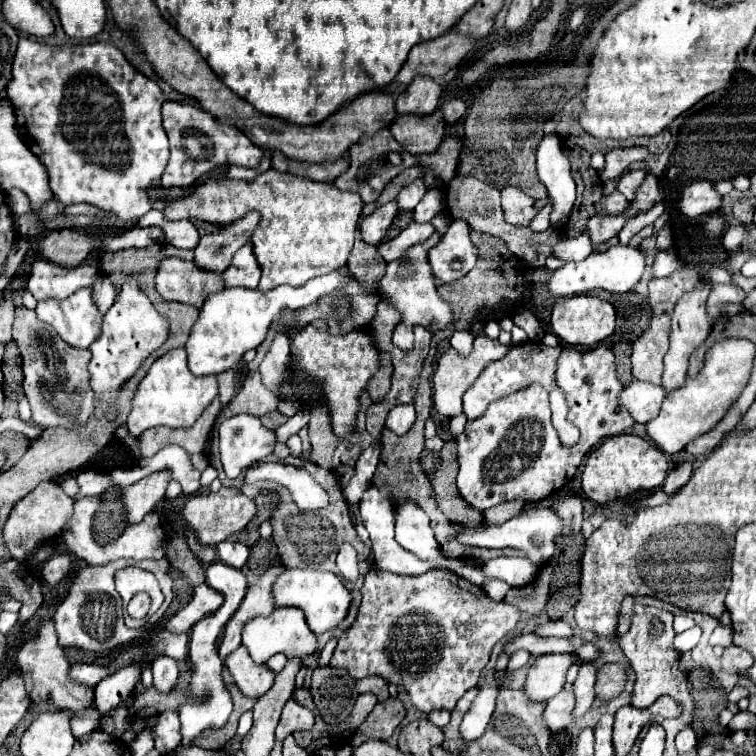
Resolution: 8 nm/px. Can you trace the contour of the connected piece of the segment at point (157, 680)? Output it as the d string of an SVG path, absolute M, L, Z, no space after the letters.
M157 656L151 662L151 672L153 672L153 686L159 692L171 692L177 676L179 676L179 668L177 662L169 656Z

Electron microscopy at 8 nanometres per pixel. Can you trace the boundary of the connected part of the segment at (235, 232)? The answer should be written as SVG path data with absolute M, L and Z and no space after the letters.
M249 212L245 218L233 222L227 228L219 228L209 236L203 236L195 248L195 264L201 270L223 272L231 264L233 254L249 242L249 236L259 224L257 212Z

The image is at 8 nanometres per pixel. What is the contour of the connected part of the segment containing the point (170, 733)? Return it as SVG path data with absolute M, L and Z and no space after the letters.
M175 710L161 712L157 728L155 728L155 748L161 754L169 754L179 744L181 744L181 720L179 720L179 712L175 712Z

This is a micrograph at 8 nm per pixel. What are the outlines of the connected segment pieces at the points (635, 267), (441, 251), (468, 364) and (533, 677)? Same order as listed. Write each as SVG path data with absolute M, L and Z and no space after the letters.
M613 246L607 252L591 254L581 262L567 262L563 268L555 270L549 280L549 292L553 296L575 296L575 294L585 294L591 290L607 290L613 294L623 294L629 292L643 276L645 270L645 256L631 246Z
M453 220L441 242L429 250L433 276L441 282L463 278L477 262L477 246L469 238L469 226L463 220Z
M479 334L475 336L475 342L473 342L473 350L467 354L467 356L461 356L457 350L449 348L437 362L437 370L433 374L433 402L435 402L435 410L441 414L441 416L447 416L447 418L453 418L453 416L459 416L463 412L461 408L461 396L465 394L465 390L475 382L475 378L481 374L481 370L495 362L497 358L503 358L505 354L509 354L513 348L513 342L511 344L501 344L499 340L491 340L487 338L485 334Z
M543 654L533 658L523 686L525 694L535 702L545 702L567 682L567 670L571 668L571 654Z

